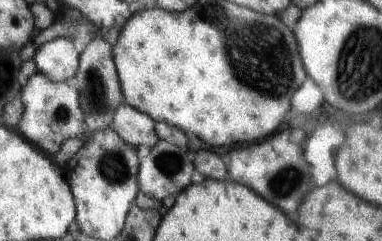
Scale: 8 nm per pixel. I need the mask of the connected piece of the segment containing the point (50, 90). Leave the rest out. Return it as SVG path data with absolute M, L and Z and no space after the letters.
M36 72L29 76L27 83L22 87L20 97L23 113L16 132L44 153L54 156L60 150L62 142L68 138L86 137L88 140L90 134L79 103L81 97L73 81L55 83L41 72Z

